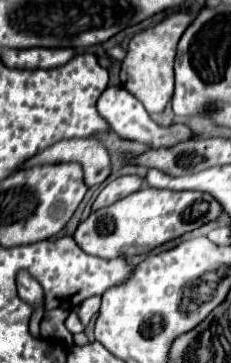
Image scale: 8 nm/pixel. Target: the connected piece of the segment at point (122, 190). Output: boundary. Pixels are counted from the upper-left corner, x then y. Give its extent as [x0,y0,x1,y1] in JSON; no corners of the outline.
[91,174,143,212]

